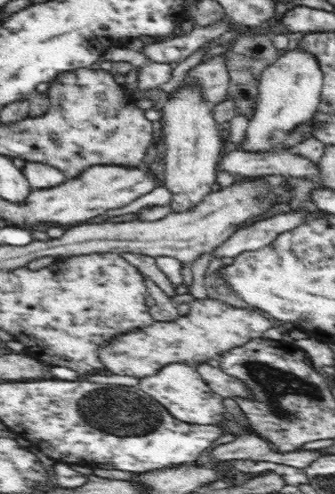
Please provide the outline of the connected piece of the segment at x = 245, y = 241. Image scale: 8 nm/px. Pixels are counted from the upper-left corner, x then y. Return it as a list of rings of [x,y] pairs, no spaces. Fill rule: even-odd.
[[[299,209],[281,213],[259,220],[251,226],[237,229],[221,246],[212,250],[213,256],[223,258],[223,256],[235,257],[241,252],[259,250],[265,245],[269,245],[278,237],[279,233],[293,230],[309,220],[309,212]]]

